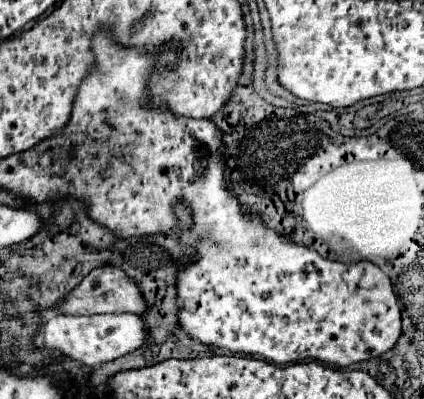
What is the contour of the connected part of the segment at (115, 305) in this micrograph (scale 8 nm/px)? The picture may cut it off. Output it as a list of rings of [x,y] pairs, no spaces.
[[[104,265],[90,271],[84,281],[70,293],[66,301],[56,307],[58,313],[66,315],[96,315],[96,313],[144,313],[144,295],[136,281],[132,281],[122,269],[114,265]]]

